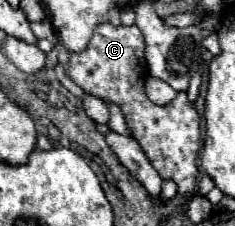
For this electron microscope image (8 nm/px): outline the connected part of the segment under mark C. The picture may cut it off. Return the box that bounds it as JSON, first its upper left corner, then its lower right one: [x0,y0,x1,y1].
[68,23,200,199]

